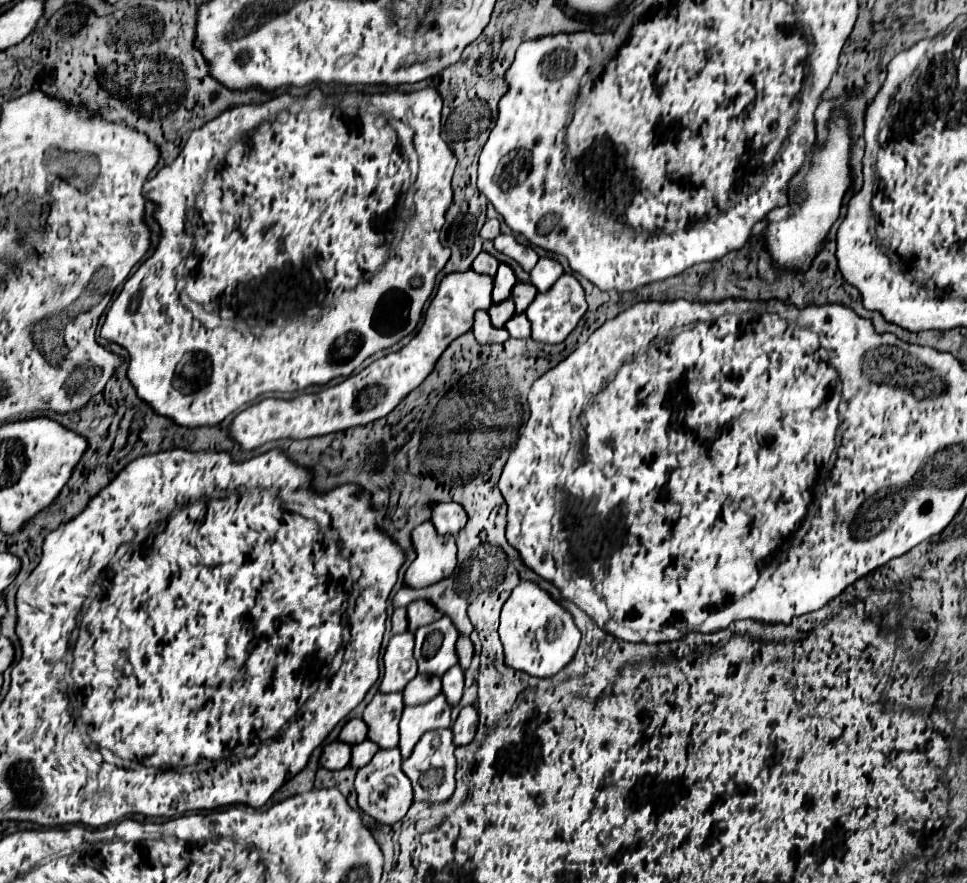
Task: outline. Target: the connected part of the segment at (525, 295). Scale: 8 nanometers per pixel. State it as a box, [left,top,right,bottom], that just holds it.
[512,282,538,314]

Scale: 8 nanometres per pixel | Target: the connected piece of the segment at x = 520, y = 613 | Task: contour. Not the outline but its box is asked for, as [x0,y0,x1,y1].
[500,582,580,678]

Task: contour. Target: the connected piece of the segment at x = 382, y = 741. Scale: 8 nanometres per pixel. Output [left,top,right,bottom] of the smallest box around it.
[364,692,404,748]

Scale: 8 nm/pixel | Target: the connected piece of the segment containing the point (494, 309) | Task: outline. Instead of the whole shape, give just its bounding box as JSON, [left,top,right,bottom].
[488,298,514,328]

